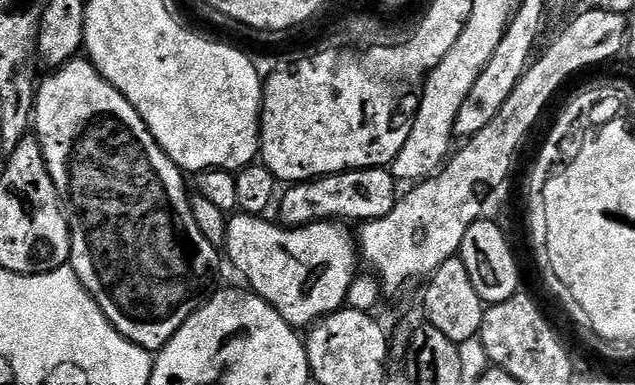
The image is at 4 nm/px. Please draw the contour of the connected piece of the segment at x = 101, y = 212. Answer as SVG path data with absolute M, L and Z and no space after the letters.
M87 58L71 59L68 63L63 63L61 67L55 68L49 75L52 76L41 87L39 84L34 91L34 135L44 154L50 177L56 186L60 206L64 209L64 216L68 219L68 228L72 238L70 266L82 281L85 289L98 301L102 313L106 313L106 317L112 322L114 329L118 329L118 333L122 333L122 337L134 341L134 345L138 345L142 349L159 353L171 341L174 333L178 333L181 325L196 312L196 308L209 298L210 292L213 290L212 258L218 251L217 244L202 237L198 225L194 225L190 195L189 192L184 192L185 176L176 166L176 162L157 145L150 129L146 129L142 117L138 117L134 105L130 105L130 101L126 101L126 97L122 97L122 93L118 93L118 89L114 89L114 85L105 81Z

